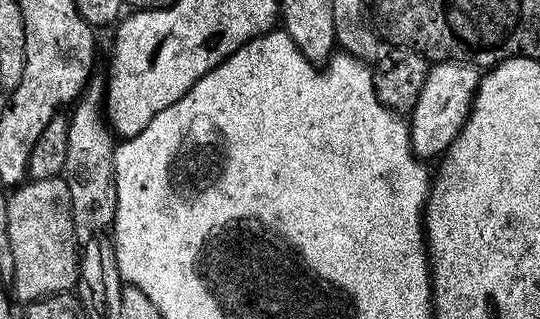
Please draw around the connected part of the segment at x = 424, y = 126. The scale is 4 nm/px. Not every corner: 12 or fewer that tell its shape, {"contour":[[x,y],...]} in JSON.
{"contour":[[429,67],[408,124],[421,160],[443,157],[472,109],[481,69]]}

